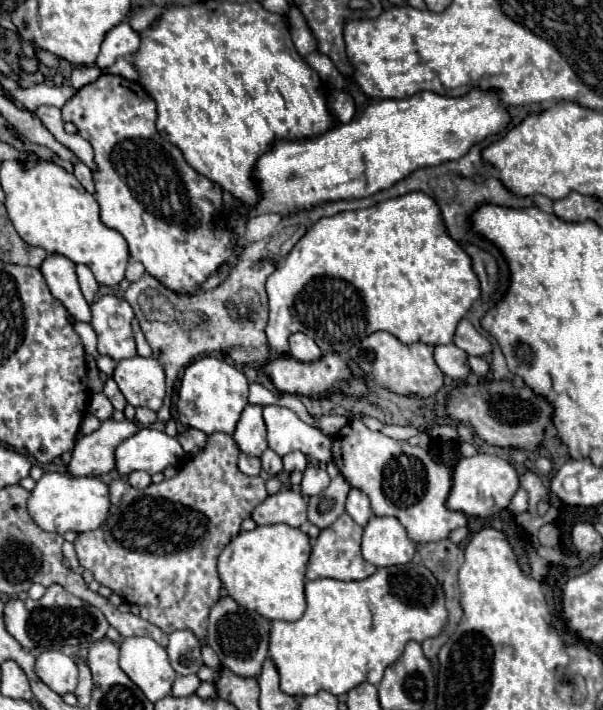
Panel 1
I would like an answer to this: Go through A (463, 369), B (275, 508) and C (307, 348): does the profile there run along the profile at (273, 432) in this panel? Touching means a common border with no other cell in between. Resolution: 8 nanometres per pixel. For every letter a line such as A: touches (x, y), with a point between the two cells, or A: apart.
A: apart
B: apart
C: apart

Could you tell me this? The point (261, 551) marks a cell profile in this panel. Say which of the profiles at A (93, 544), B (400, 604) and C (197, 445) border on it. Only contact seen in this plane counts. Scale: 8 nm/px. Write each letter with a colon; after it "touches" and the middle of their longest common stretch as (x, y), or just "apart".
A: touches (220, 555)
B: touches (302, 613)
C: apart

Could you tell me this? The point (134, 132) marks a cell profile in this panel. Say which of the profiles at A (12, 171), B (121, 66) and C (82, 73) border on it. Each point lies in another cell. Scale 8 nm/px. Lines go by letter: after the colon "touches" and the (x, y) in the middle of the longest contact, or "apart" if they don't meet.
A: touches (111, 228)
B: touches (120, 76)
C: touches (90, 83)

